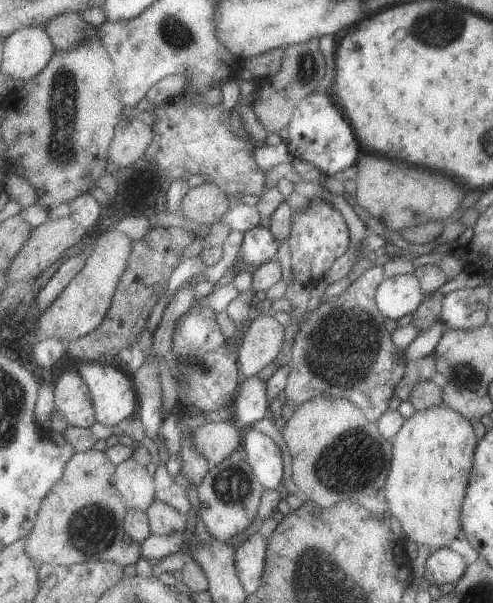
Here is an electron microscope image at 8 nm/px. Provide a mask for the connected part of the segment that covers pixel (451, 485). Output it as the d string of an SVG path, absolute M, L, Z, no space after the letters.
M443 403L422 411L415 410L404 421L395 437L391 439L393 457L389 477L385 481L385 499L391 515L399 521L409 541L413 541L416 546L427 545L431 551L445 548L452 539L461 538L459 525L461 501L467 487L477 443L472 429L473 422L469 422L463 415L459 415Z

